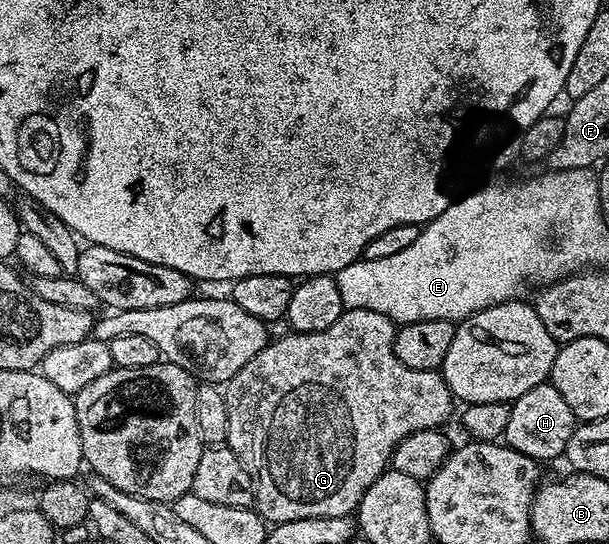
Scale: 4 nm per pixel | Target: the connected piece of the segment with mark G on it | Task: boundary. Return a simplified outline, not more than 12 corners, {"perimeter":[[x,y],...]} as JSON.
{"perimeter":[[346,309],[224,384],[266,524],[352,516],[455,400]]}

